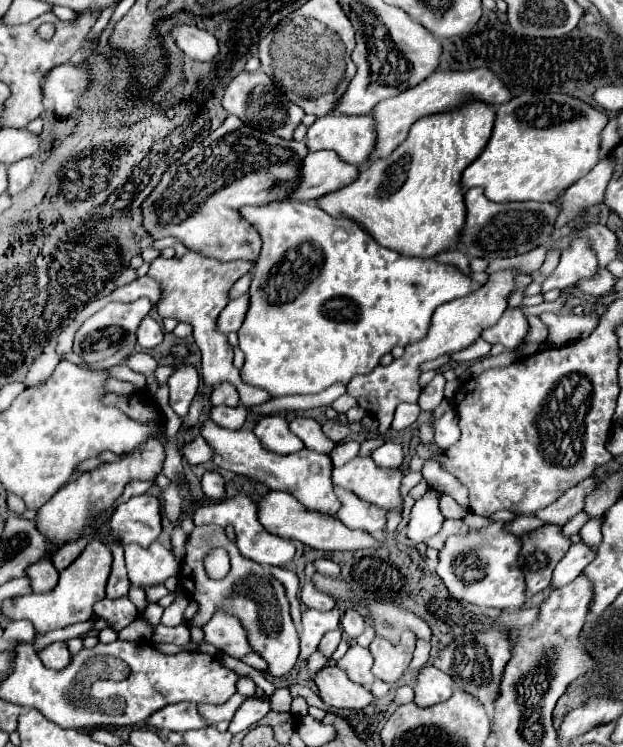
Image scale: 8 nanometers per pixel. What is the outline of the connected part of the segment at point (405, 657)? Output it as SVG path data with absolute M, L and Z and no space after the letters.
M405 631L401 635L401 643L397 645L377 635L369 645L369 651L375 659L373 675L381 681L395 683L403 675L403 671L409 667L413 649L415 649L415 633L411 631Z

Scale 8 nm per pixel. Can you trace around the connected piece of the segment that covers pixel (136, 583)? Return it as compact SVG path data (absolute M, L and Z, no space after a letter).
M151 543L147 549L125 545L125 563L133 587L153 587L179 575L179 559L159 543Z

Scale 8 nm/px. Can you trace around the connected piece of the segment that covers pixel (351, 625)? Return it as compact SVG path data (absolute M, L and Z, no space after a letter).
M349 607L349 609L345 611L343 619L341 619L341 627L343 627L343 631L345 631L351 639L359 637L359 635L363 633L363 629L365 629L365 625L363 625L363 615L361 615L355 607Z

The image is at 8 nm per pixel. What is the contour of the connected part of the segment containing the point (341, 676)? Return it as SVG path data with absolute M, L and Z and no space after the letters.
M337 665L323 667L315 675L315 685L319 689L319 697L335 709L363 709L373 701L371 691L353 683Z

